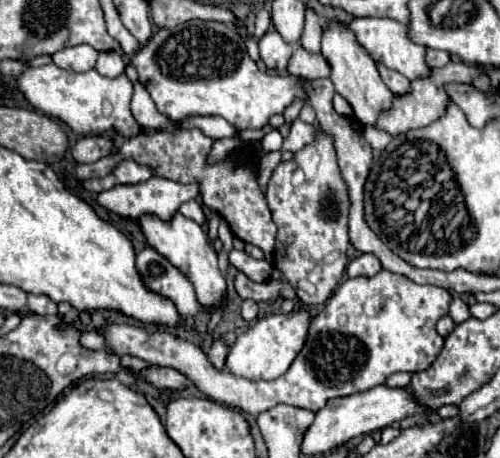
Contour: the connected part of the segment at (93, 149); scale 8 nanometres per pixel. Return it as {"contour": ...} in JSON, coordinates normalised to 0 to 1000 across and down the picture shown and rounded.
{"contour":[[[170,297],[154,306],[154,314],[142,323],[142,341],[158,358],[178,358],[178,354],[194,354],[206,341],[218,341],[222,319],[226,314],[206,297]]]}

